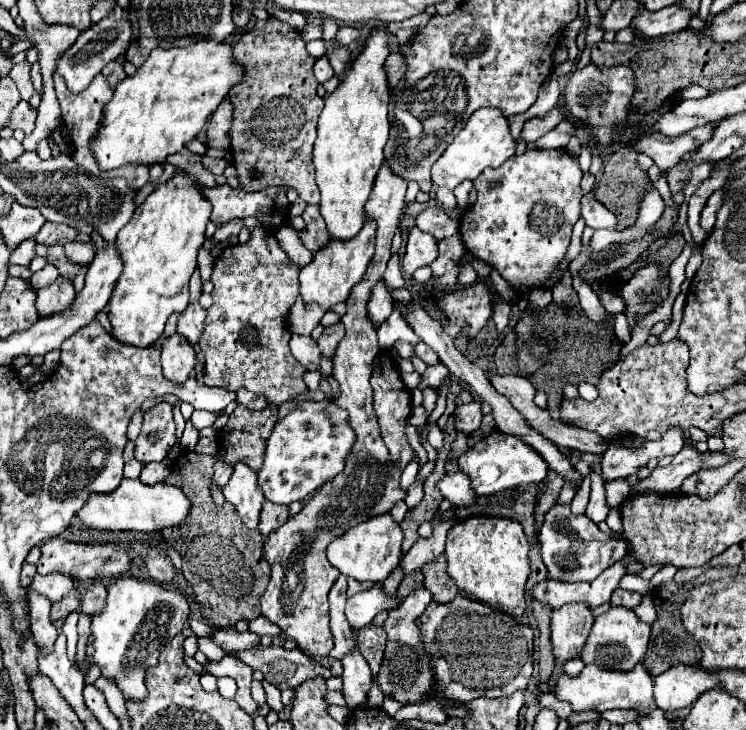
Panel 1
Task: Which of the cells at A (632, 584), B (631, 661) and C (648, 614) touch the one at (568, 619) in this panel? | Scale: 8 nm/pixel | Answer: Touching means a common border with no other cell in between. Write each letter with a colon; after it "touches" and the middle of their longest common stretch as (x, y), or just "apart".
A: apart
B: touches (587, 637)
C: apart

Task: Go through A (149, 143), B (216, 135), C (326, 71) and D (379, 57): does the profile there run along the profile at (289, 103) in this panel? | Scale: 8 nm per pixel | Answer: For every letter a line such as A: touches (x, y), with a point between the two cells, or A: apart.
A: touches (238, 65)
B: touches (232, 120)
C: touches (314, 74)
D: touches (312, 152)

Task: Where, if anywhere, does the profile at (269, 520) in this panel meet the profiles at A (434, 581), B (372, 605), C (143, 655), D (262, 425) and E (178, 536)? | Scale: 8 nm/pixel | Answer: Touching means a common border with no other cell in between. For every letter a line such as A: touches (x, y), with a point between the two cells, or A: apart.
A: apart
B: apart
C: apart
D: apart
E: touches (260, 533)

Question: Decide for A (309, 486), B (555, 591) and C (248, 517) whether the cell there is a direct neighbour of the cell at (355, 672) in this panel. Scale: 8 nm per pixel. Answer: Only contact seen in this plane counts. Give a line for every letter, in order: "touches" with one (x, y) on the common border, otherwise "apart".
A: apart
B: apart
C: apart

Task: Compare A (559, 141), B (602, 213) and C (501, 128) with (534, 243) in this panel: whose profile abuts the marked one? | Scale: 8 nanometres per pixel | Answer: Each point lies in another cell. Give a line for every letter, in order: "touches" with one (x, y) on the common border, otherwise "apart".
A: touches (550, 149)
B: touches (581, 205)
C: touches (494, 167)

